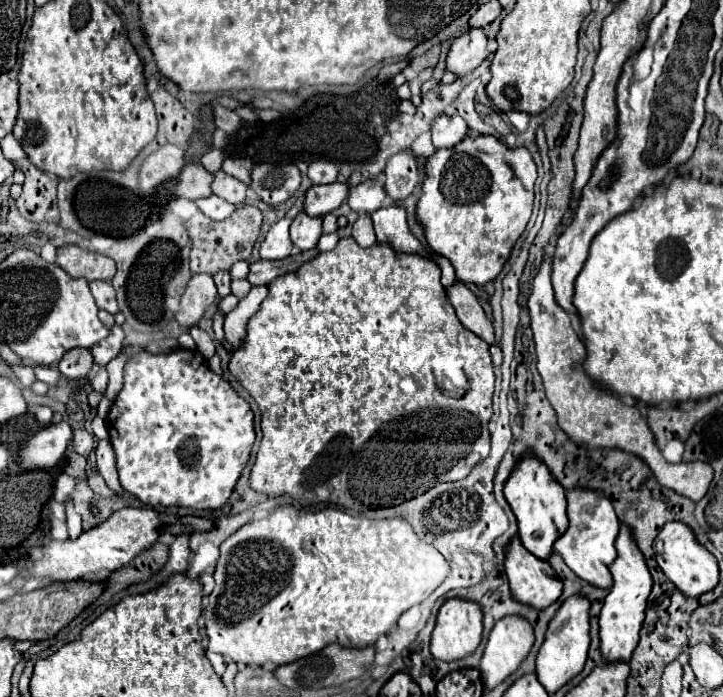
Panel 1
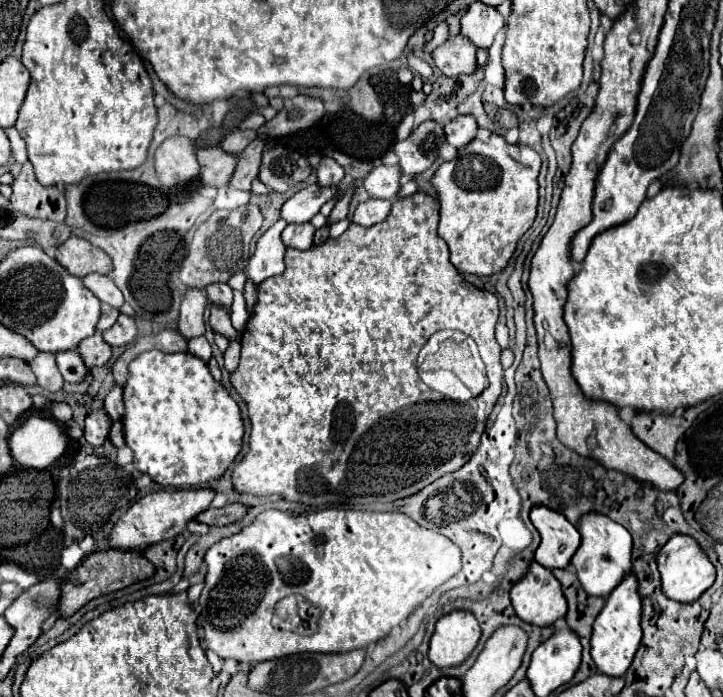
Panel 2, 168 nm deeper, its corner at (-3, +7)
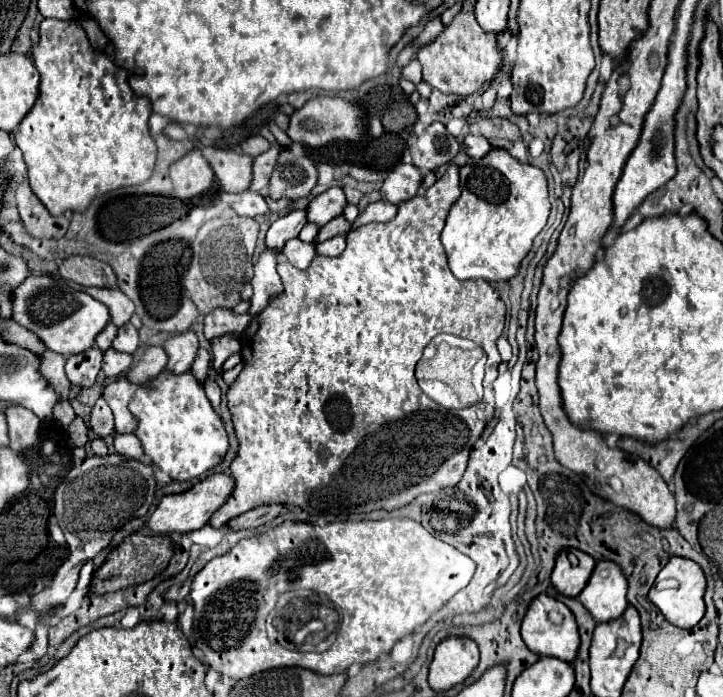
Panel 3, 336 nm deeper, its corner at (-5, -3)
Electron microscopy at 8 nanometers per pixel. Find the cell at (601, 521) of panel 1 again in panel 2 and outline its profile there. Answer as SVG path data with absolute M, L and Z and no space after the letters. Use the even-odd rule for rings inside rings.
M588 512L580 516L576 528L580 532L582 542L570 564L576 568L578 580L588 594L608 596L620 584L624 574L632 570L632 538L624 526L600 512Z

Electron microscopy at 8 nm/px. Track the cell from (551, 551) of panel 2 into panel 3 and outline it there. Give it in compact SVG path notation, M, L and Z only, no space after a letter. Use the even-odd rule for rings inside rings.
M578 550L560 552L552 572L552 586L560 594L568 598L576 598L578 592L582 592L584 586L588 584L594 566L596 566L594 558L586 556L584 552Z

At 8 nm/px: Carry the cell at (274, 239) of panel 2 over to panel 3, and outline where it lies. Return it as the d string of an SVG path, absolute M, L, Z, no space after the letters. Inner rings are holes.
M266 250L260 256L258 264L254 266L252 288L254 288L254 294L250 298L251 309L248 314L254 317L256 314L260 314L268 306L268 302L272 298L276 298L284 288L280 282L280 276L276 272L276 252Z

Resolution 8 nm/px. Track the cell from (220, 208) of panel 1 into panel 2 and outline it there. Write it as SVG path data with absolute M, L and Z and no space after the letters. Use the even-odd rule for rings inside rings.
M222 186L222 188L218 188L214 206L216 206L216 208L224 208L224 210L234 210L234 208L244 206L244 204L248 204L248 202L250 202L250 192L236 190L236 188L232 188L232 186Z

